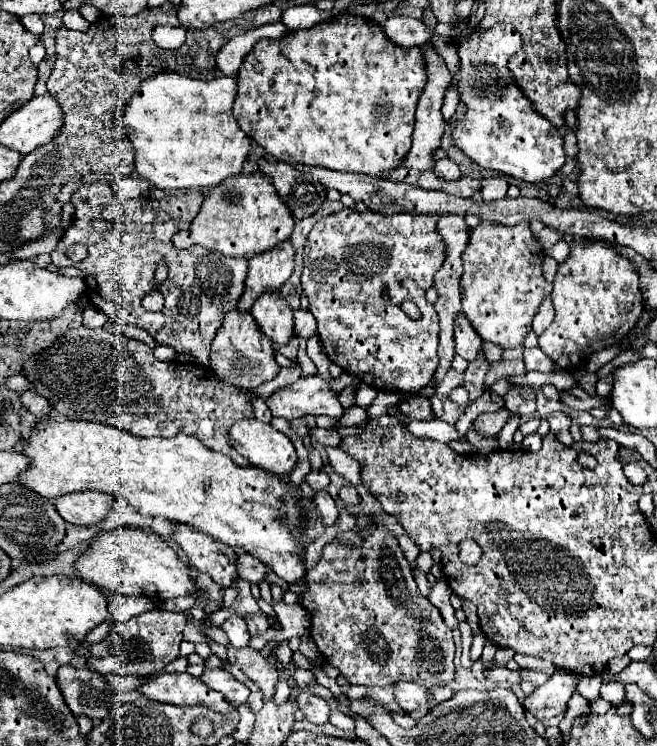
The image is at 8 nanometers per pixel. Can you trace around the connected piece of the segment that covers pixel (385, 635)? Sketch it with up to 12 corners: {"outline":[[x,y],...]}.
{"outline":[[397,537],[329,543],[299,603],[351,685],[445,685],[453,631]]}

